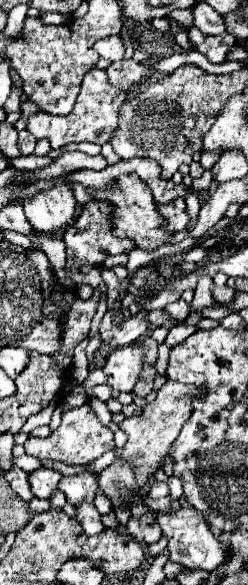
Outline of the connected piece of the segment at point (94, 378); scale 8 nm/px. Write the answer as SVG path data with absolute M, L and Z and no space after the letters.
M96 368L93 371L90 371L87 379L82 384L86 389L88 389L88 384L96 386L99 384L104 384L107 381L107 376L104 373L102 368Z

